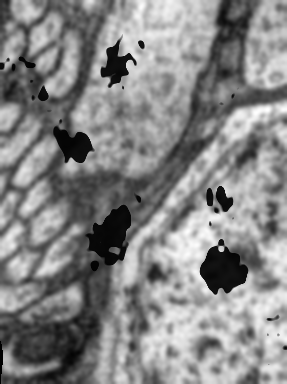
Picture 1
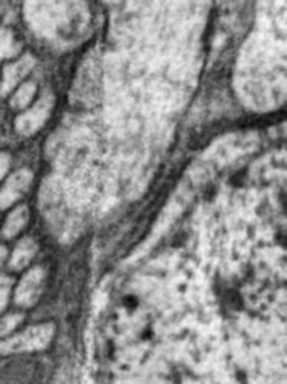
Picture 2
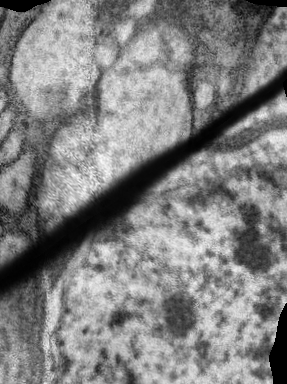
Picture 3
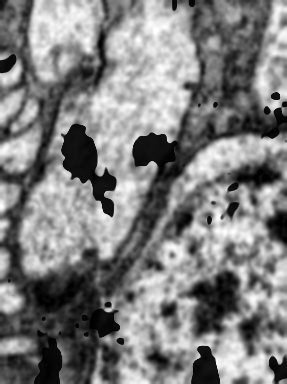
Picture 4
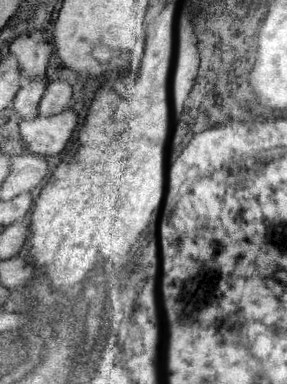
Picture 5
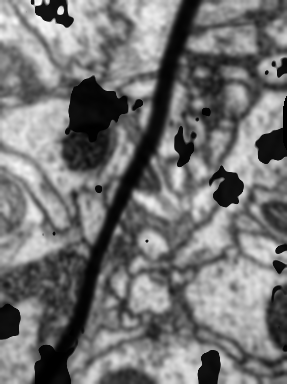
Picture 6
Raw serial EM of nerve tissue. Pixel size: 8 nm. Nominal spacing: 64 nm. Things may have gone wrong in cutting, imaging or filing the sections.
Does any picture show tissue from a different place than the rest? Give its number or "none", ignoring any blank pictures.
6

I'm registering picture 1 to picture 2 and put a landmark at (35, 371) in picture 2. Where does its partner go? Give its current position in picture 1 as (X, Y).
(58, 343)

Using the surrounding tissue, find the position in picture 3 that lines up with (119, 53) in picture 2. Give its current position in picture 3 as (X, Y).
(112, 113)

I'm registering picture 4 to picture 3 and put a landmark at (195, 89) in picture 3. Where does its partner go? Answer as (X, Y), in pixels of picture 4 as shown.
(206, 35)

